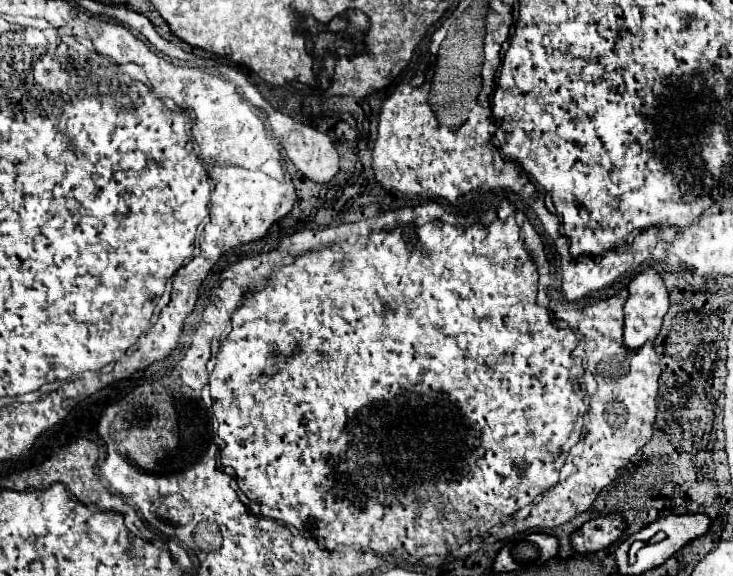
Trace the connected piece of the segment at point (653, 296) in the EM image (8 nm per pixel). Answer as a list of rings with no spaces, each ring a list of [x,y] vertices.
[[[648,268],[640,272],[628,286],[628,300],[624,304],[624,344],[628,350],[638,350],[644,342],[654,340],[662,328],[662,318],[668,312],[668,290],[664,286],[664,280],[654,268]]]

